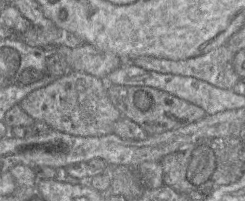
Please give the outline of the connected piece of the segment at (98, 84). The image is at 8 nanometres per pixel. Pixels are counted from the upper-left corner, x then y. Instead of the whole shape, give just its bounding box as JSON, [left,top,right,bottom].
[18,71,122,137]

